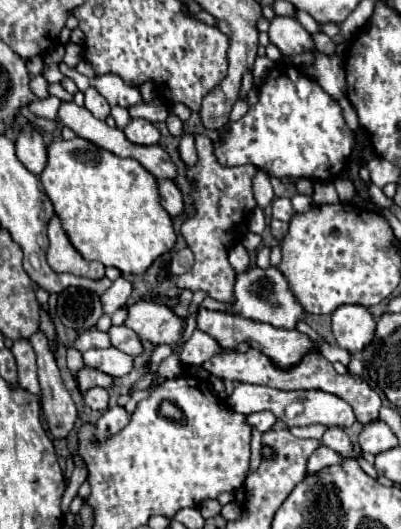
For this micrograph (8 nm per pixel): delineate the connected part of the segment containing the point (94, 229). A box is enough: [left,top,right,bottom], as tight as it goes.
[41,137,175,275]

